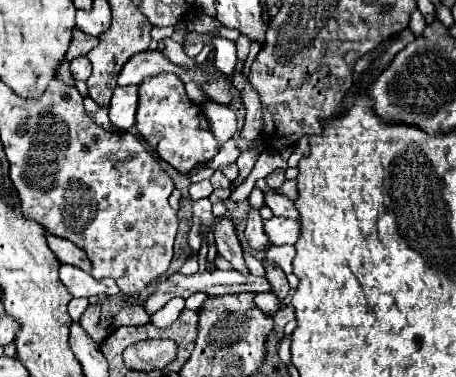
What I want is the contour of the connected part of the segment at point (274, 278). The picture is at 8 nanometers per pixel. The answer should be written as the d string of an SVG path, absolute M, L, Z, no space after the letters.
M262 264L262 266L264 266L264 270L266 270L266 278L268 278L268 282L272 284L274 294L276 294L280 300L284 300L284 298L288 296L288 292L290 292L286 274L280 272L280 268L276 268L276 264Z

